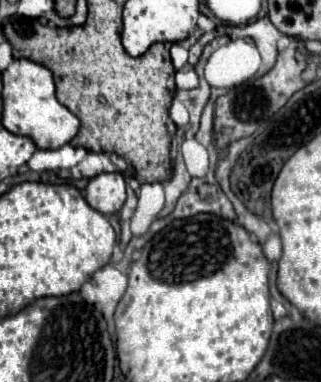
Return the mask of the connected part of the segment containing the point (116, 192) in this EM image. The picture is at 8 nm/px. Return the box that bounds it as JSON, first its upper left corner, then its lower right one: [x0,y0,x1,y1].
[86,172,126,214]

